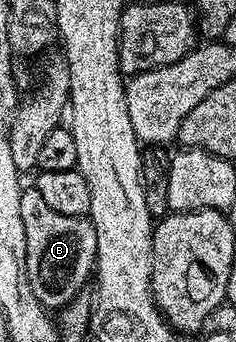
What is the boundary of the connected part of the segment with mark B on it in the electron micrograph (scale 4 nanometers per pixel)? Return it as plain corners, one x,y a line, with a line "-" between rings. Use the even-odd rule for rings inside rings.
28,186
21,194
21,216
26,234
25,272
32,285
34,298
45,310
61,310
84,292
84,283
89,283
96,266
96,231
88,216
67,216
58,214
58,210
50,210
42,194
38,194
35,186

